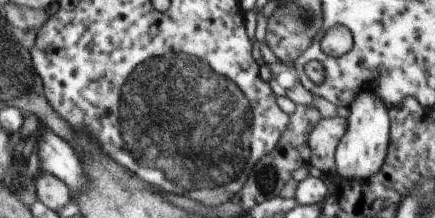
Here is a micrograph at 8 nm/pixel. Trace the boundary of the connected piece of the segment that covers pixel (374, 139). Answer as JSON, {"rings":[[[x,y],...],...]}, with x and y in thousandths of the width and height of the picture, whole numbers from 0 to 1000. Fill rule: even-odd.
{"rings":[[[834,413],[807,482],[786,505],[800,560],[795,610],[770,693],[768,798],[795,835],[841,835],[874,784],[890,725],[897,647],[897,541],[883,459],[853,413]]]}

